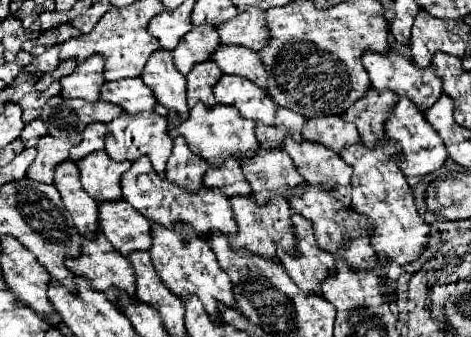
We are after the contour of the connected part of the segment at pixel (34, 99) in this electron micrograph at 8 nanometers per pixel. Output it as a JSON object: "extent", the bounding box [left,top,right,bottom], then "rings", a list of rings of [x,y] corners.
{"extent":[16,83,55,122],"rings":[[[51,83],[41,94],[40,92],[32,92],[32,94],[24,96],[22,100],[18,100],[16,104],[20,104],[22,110],[24,110],[24,116],[22,116],[24,122],[30,122],[30,120],[38,118],[38,116],[40,116],[40,108],[42,108],[42,104],[47,102],[53,96],[55,96],[55,84]]]}

